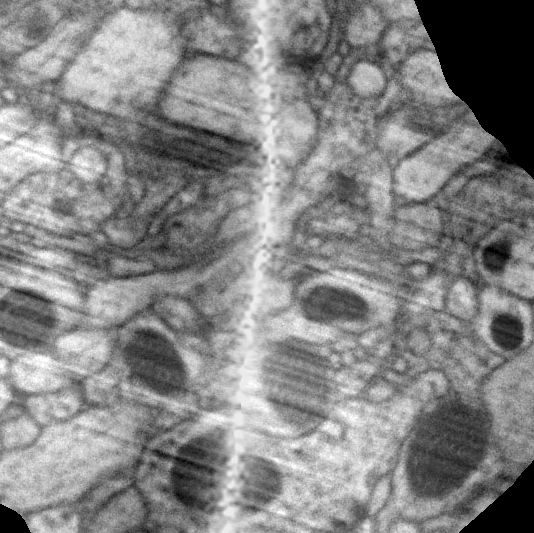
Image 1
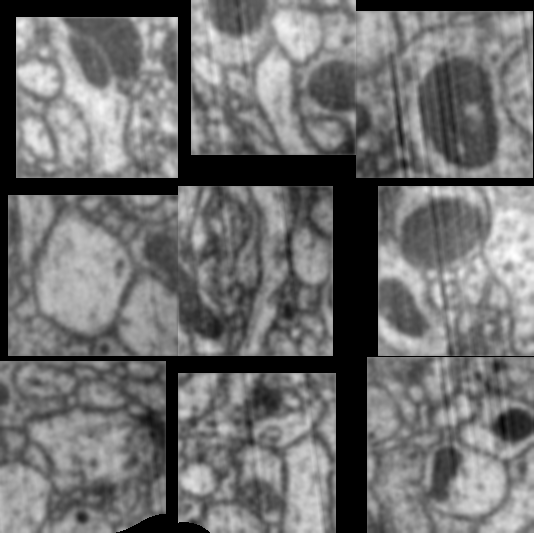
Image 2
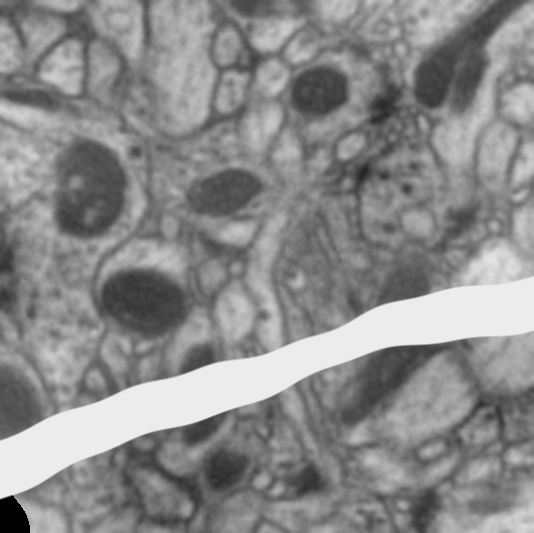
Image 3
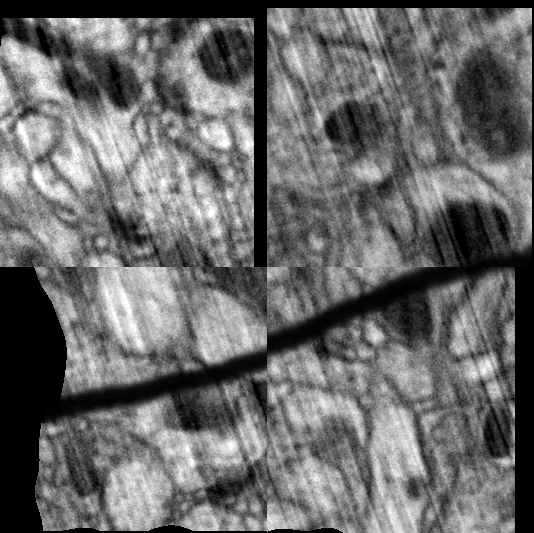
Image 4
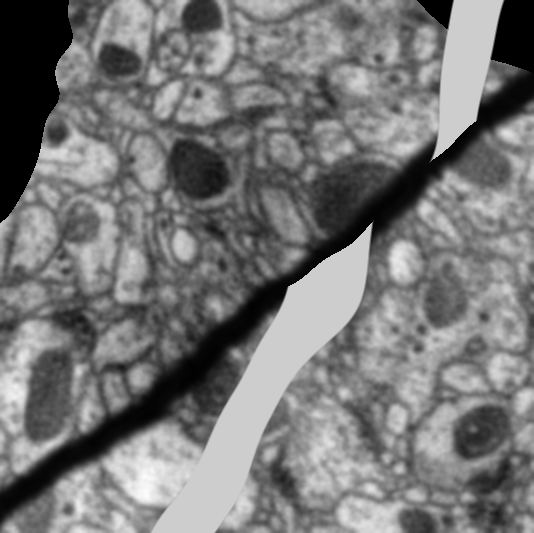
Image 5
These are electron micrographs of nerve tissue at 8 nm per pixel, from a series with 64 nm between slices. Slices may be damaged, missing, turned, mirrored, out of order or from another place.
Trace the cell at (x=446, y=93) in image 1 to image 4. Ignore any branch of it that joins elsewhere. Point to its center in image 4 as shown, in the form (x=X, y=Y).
(x=310, y=481)

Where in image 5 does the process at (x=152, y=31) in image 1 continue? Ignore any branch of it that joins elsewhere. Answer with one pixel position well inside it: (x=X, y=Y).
(x=157, y=465)

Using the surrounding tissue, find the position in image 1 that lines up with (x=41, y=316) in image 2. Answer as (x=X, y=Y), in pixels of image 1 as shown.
(x=127, y=5)

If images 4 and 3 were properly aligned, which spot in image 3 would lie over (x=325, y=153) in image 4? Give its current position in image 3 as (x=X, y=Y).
(x=265, y=203)

